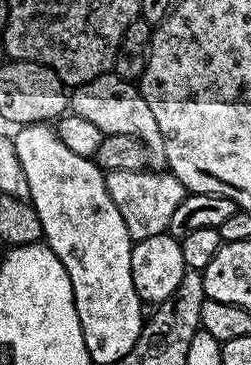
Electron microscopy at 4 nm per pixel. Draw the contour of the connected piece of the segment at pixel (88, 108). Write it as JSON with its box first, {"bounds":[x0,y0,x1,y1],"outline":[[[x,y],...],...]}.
{"bounds":[69,73,167,171],"outline":[[[113,73],[101,75],[84,85],[73,88],[69,92],[69,110],[76,117],[85,117],[90,124],[96,125],[103,135],[128,133],[128,137],[136,137],[146,150],[146,167],[152,171],[167,170],[164,153],[164,137],[160,133],[160,124],[152,114],[148,101],[144,101],[139,84],[129,79],[121,79]]]}

